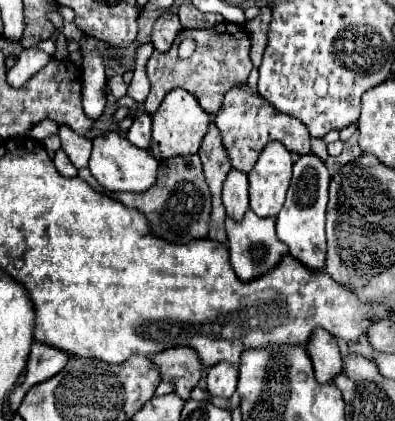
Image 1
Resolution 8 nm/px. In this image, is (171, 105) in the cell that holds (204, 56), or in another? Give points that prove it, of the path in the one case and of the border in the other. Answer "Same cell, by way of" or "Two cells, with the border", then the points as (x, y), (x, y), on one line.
Two cells, with the border (151, 115), (158, 111), (162, 100), (174, 88), (183, 88), (198, 100), (198, 104), (208, 113), (208, 116), (211, 116), (212, 120)

